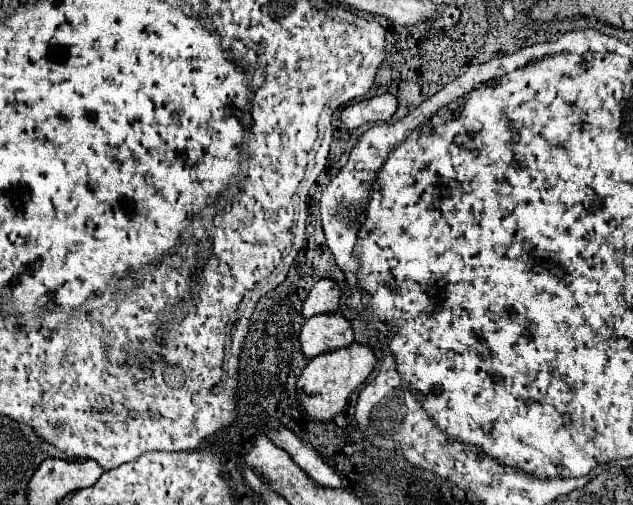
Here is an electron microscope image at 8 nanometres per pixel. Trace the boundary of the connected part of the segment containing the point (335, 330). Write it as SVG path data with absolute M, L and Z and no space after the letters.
M341 313L317 315L313 319L307 319L299 335L299 345L307 359L313 359L325 351L349 347L351 343L353 329Z

